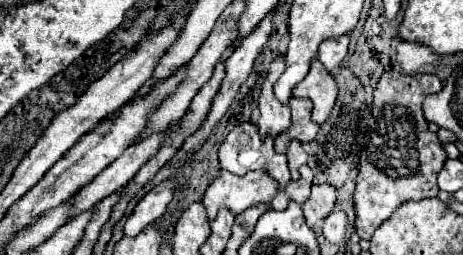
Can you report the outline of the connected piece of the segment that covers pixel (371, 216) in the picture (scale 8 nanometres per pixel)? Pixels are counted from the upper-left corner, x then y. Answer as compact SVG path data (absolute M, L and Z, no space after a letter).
M388 71L380 77L376 89L374 89L374 103L372 103L372 117L374 123L368 127L366 141L362 143L360 151L360 173L356 179L356 191L354 191L354 207L356 207L356 233L360 239L370 239L372 233L384 223L402 203L414 199L414 197L436 197L438 195L438 183L436 177L440 169L444 167L446 153L442 151L442 143L438 141L436 133L428 129L428 121L422 115L422 101L426 95L438 93L442 89L442 83L436 75L428 73L416 73L406 75L398 71Z

